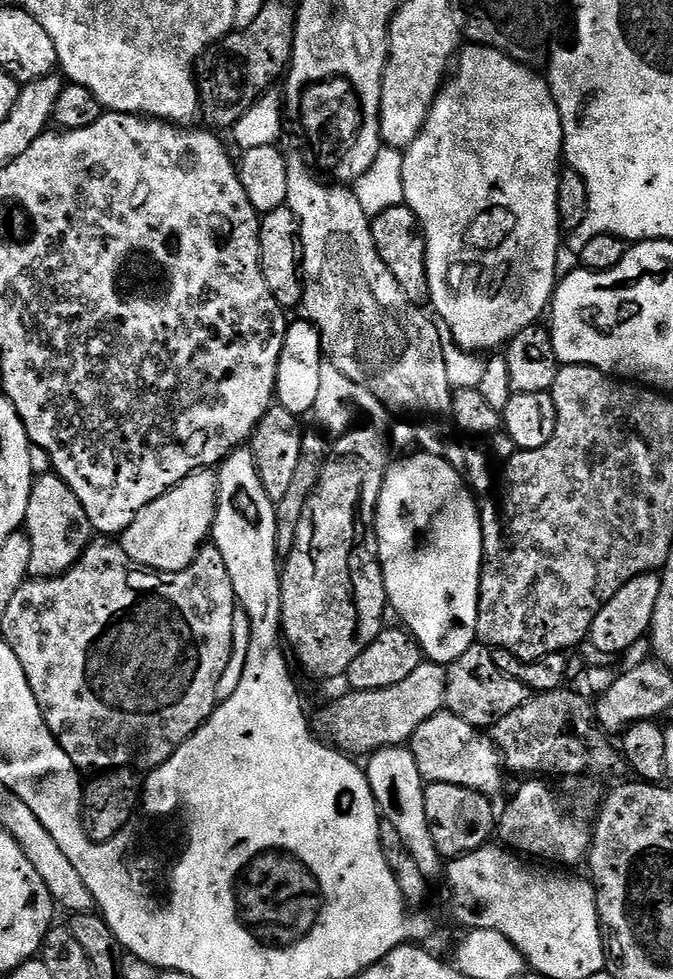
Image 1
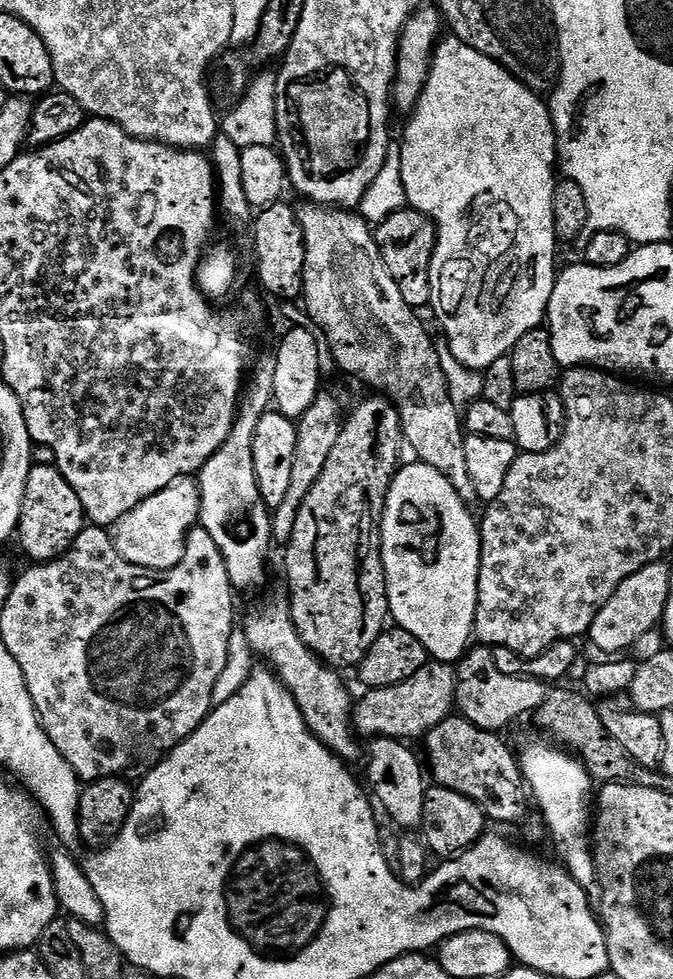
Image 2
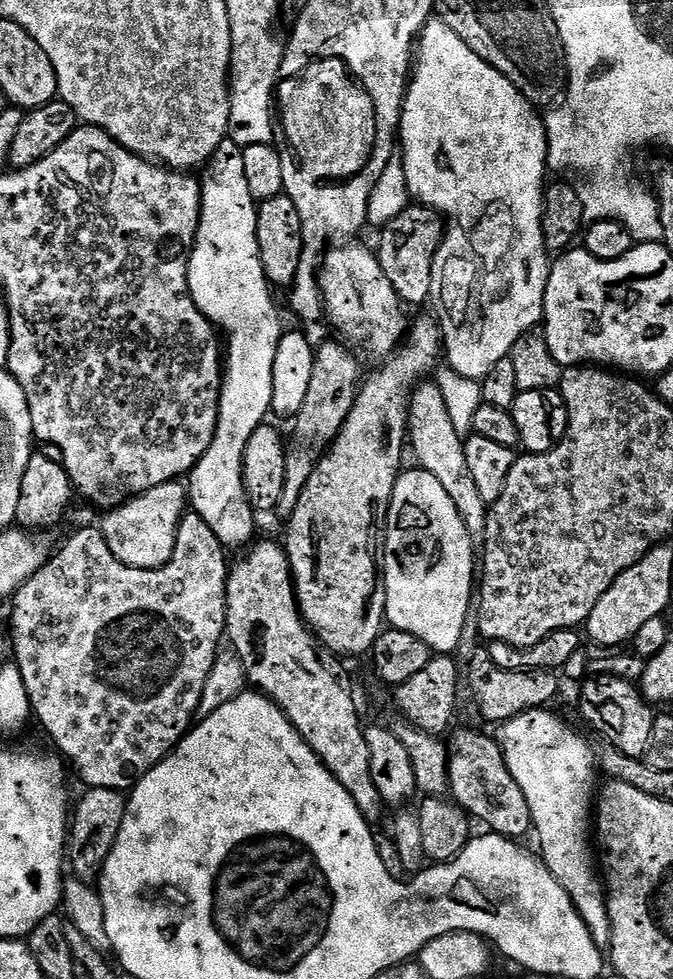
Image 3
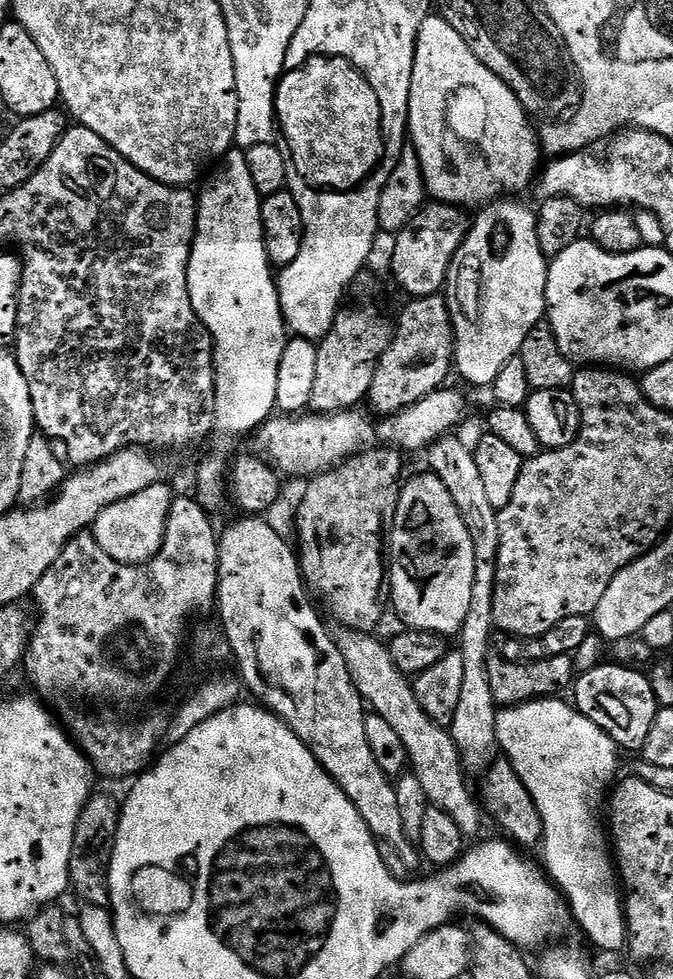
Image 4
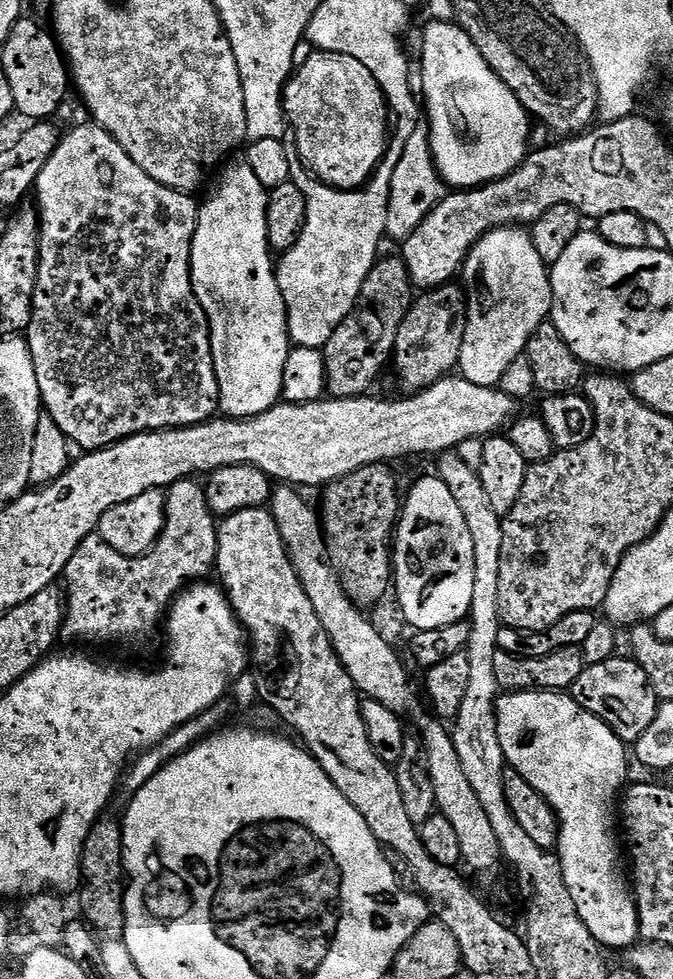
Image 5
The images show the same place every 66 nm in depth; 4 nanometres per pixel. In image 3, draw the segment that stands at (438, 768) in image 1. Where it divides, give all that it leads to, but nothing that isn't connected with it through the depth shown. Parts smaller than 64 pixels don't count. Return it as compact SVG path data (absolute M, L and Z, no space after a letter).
M460 728L446 740L448 750L448 787L450 796L469 817L481 820L485 829L509 838L524 838L533 831L526 794L514 782L502 750L491 735L483 736L472 728Z

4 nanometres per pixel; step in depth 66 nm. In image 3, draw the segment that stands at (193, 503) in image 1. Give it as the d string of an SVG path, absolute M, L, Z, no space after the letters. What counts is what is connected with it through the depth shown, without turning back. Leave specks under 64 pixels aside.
M180 482L154 486L148 492L124 501L119 508L113 508L102 523L106 546L118 562L135 568L161 568L172 556L176 545L176 531L186 515L189 503L185 485Z

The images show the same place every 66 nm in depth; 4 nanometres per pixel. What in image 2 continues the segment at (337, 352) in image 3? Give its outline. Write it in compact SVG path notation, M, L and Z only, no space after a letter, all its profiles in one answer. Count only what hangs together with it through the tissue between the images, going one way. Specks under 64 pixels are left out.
M327 390L321 391L316 400L299 420L296 421L298 444L294 449L294 466L290 477L290 486L282 503L271 513L272 539L277 545L286 546L294 534L294 522L298 518L298 510L310 494L310 486L326 470L326 462L330 458L330 450L334 450L334 442L338 442L338 434L342 423L340 404Z

